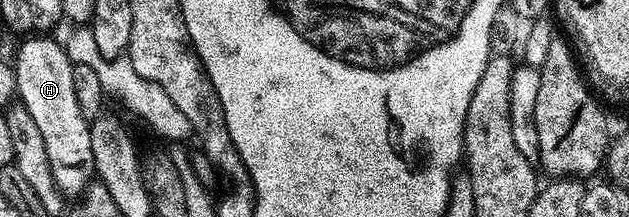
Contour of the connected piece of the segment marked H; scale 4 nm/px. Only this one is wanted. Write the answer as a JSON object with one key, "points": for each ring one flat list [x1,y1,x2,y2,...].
{"points":[[32,35,29,41,21,40,17,51,16,91,18,99,30,111,34,123,42,130,46,143,46,155,50,155,50,171,54,171,54,183,64,195,83,194,93,180,94,150,90,147,89,121,78,111,78,99,74,96,73,63,65,46,51,41,48,35]]}

